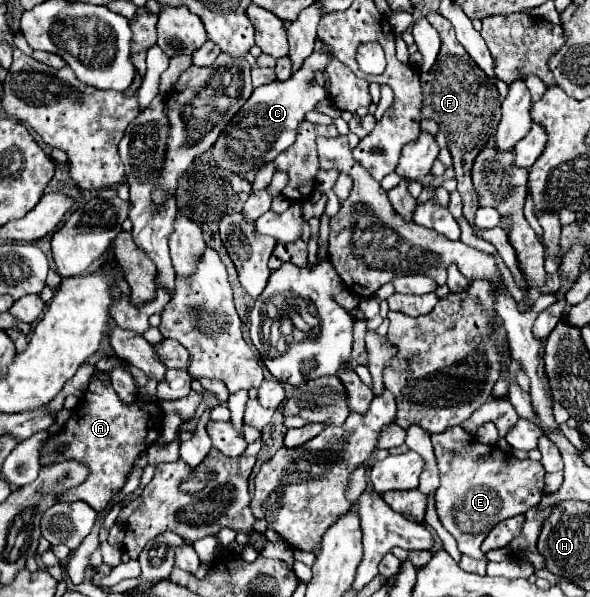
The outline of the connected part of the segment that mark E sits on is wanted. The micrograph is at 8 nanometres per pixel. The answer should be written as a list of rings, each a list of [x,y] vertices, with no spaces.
[[[450,427],[432,435],[432,445],[440,471],[440,487],[436,493],[440,523],[458,541],[460,553],[486,559],[480,545],[490,529],[496,523],[526,513],[526,509],[540,503],[546,471],[540,461],[516,459],[512,453],[504,453],[496,445],[480,443],[462,427]]]

